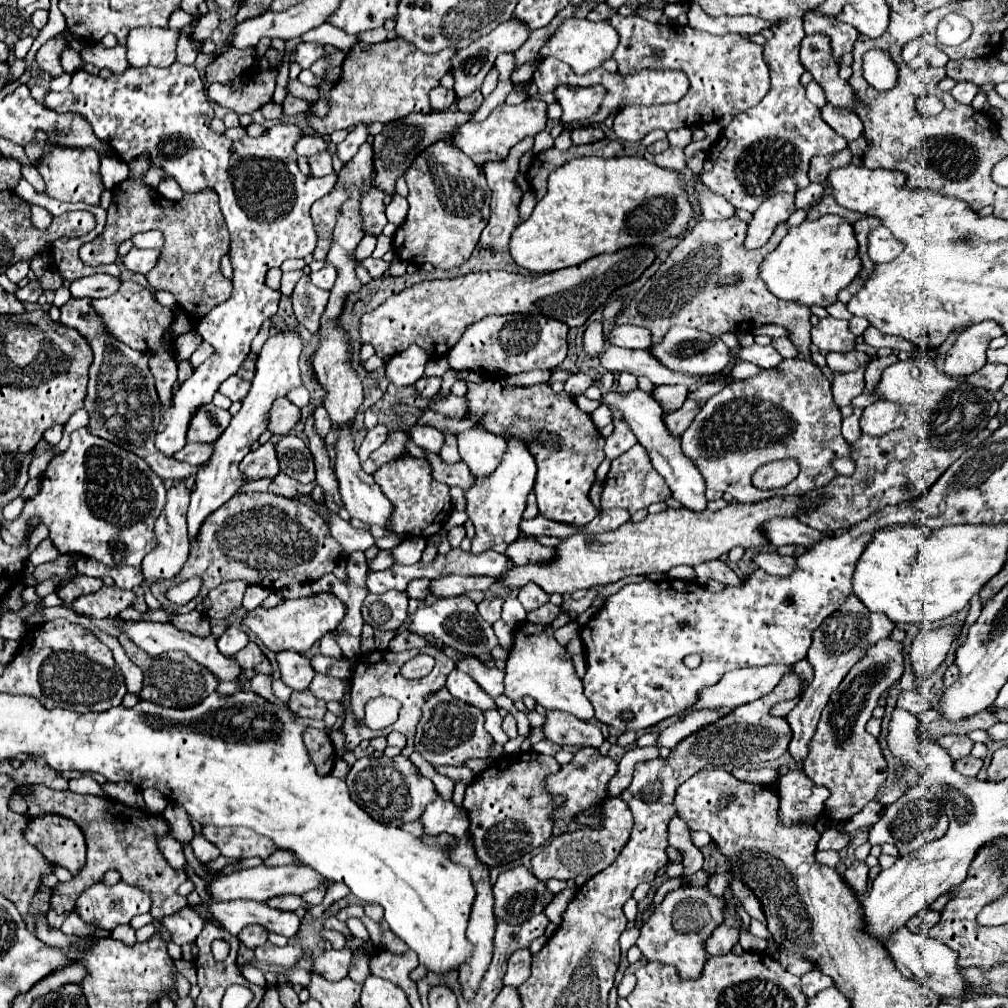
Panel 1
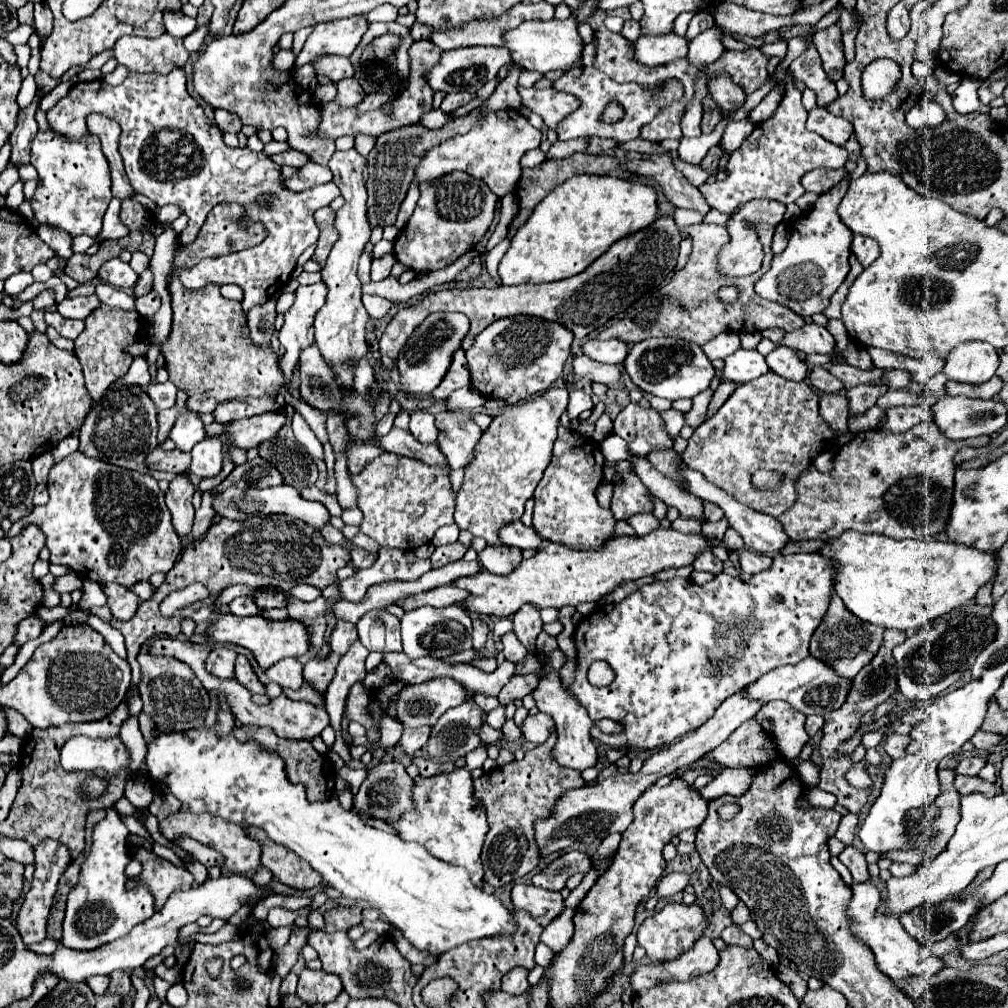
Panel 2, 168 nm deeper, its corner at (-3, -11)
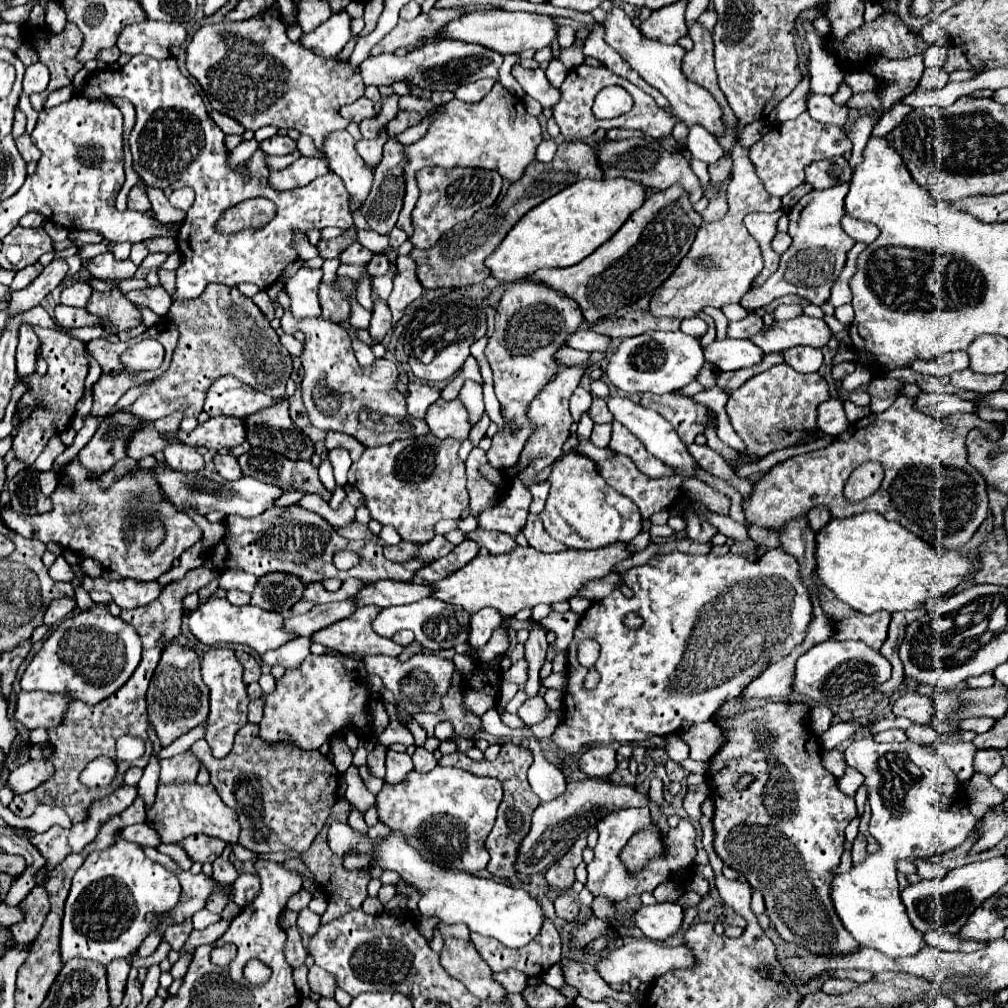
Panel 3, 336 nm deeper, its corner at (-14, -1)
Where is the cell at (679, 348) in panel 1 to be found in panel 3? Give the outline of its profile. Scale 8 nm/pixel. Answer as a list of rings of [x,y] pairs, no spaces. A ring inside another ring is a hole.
[[[648,332],[634,338],[622,338],[612,356],[608,358],[606,376],[612,386],[634,396],[634,394],[666,394],[678,392],[690,384],[698,370],[704,366],[702,346],[696,338],[684,332]]]

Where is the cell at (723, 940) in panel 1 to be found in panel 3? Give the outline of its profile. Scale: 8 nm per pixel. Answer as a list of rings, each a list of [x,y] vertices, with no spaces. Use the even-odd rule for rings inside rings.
[[[634,940],[628,944],[622,944],[620,948],[608,952],[602,960],[596,962],[596,972],[600,974],[600,978],[604,982],[608,982],[610,986],[614,984],[626,984],[630,982],[630,978],[640,978],[642,982],[652,982],[656,978],[660,978],[660,974],[666,974],[672,968],[680,968],[680,966],[692,966],[692,954],[688,954],[686,946],[678,946],[678,948],[668,948],[650,940]]]

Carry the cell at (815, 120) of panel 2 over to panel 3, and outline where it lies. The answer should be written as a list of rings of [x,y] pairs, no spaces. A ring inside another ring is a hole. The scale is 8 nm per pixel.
[[[810,94],[810,96],[806,98],[806,106],[808,106],[808,114],[810,114],[814,120],[818,120],[818,122],[844,126],[846,120],[848,120],[848,108],[834,104],[830,96]]]

